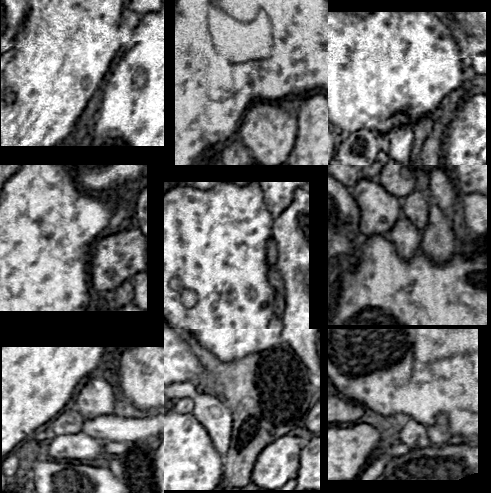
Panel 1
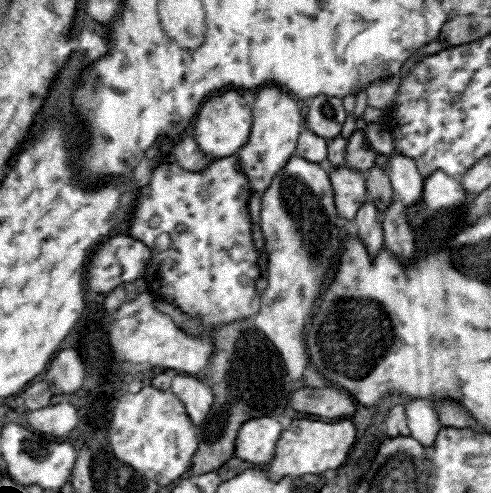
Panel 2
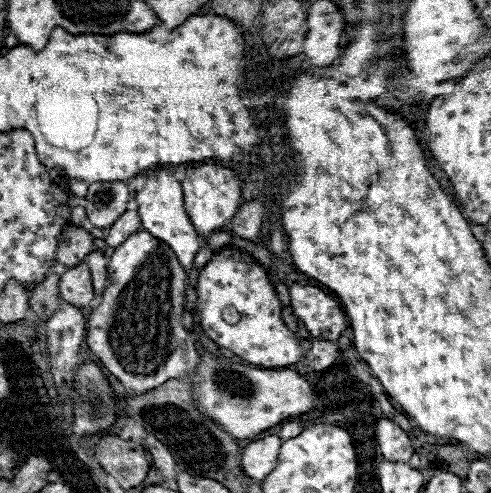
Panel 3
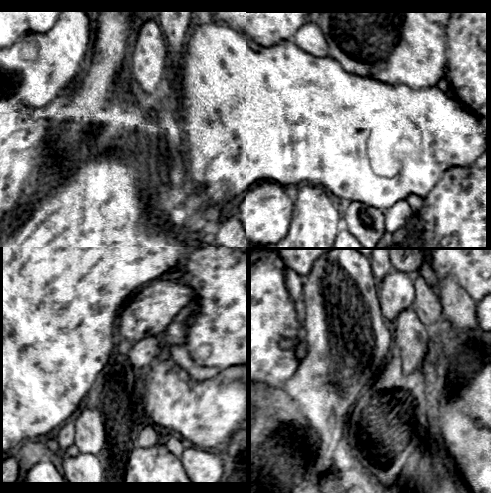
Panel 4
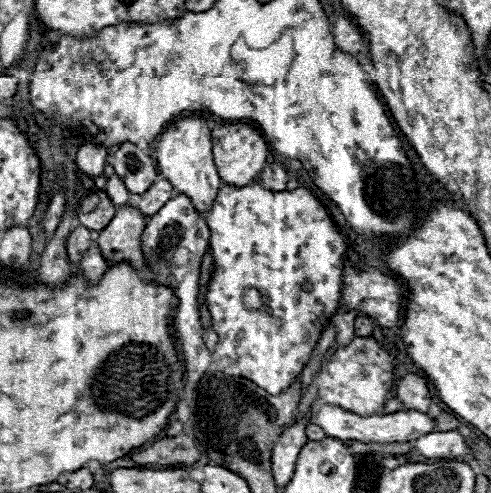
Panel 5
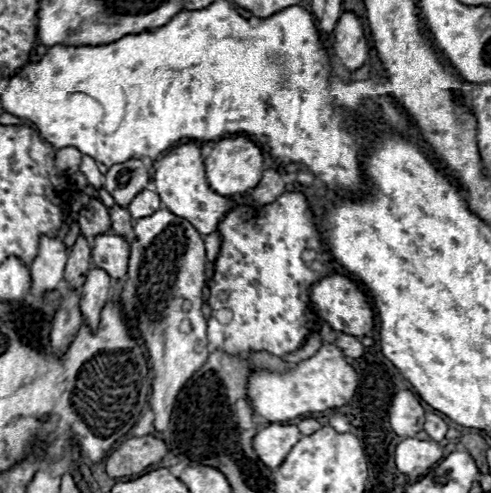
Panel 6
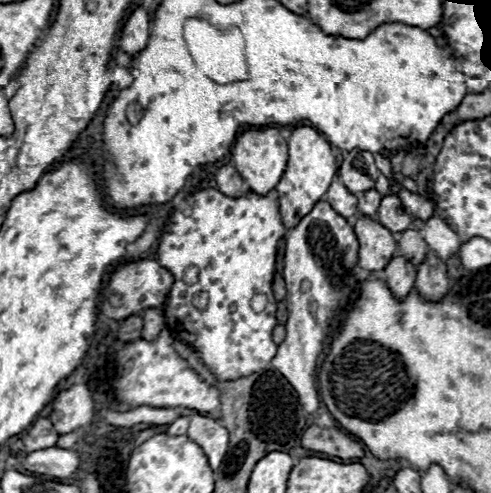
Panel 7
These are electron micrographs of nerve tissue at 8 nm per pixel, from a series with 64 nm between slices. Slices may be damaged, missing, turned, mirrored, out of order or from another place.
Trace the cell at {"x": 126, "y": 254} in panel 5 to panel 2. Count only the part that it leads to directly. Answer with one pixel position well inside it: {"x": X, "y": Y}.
{"x": 350, "y": 189}

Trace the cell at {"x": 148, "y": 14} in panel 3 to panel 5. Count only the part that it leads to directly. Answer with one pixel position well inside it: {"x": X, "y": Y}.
{"x": 201, "y": 0}

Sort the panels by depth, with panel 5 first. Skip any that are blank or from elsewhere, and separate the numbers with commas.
5, 1, 7, 2, 6, 4, 3

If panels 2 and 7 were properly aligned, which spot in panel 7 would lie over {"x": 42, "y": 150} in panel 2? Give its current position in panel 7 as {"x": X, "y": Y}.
{"x": 80, "y": 163}

